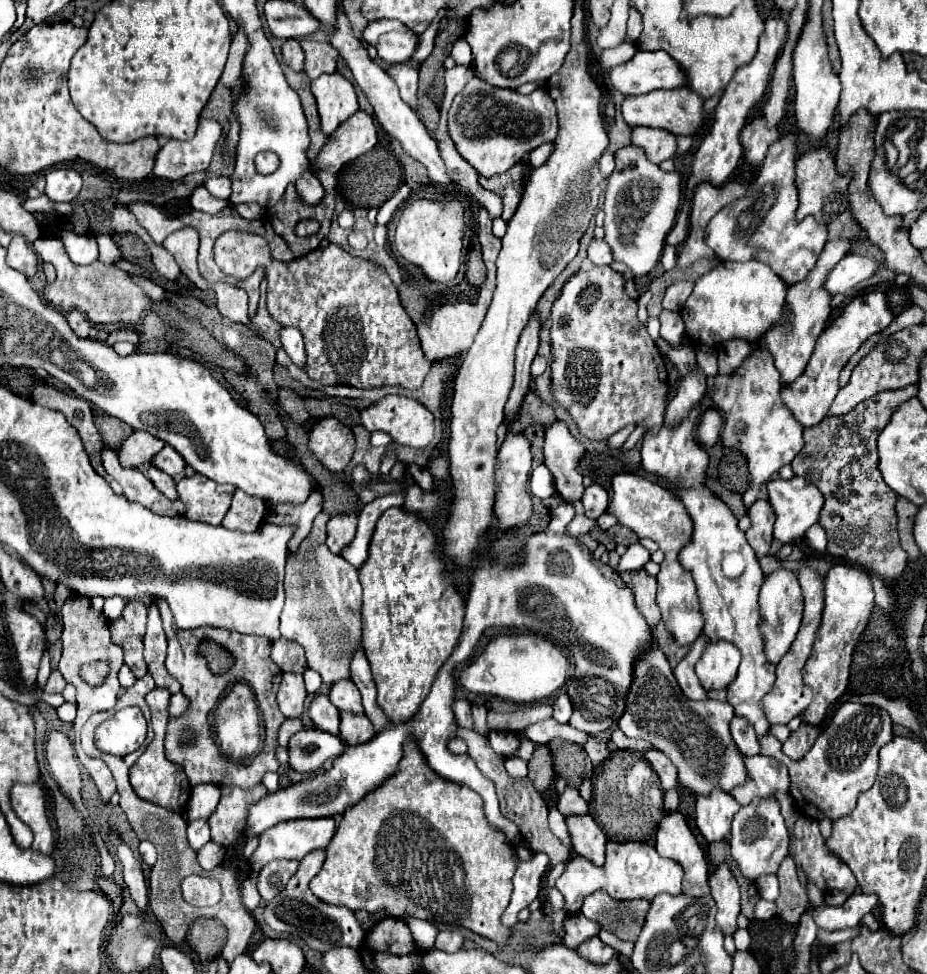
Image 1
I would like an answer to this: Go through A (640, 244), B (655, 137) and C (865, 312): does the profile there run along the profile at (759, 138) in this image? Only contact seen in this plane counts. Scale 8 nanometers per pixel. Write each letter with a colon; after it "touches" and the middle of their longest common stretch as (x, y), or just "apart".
A: apart
B: apart
C: apart

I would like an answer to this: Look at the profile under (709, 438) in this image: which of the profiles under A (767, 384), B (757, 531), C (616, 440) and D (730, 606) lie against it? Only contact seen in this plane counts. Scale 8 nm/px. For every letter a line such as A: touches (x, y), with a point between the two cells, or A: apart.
A: touches (722, 421)
B: apart
C: apart
D: touches (696, 432)

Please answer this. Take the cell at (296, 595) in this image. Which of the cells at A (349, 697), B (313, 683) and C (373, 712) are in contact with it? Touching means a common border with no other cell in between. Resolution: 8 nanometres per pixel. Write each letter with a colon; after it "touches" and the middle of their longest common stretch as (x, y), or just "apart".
A: touches (339, 679)
B: touches (317, 672)
C: touches (350, 660)

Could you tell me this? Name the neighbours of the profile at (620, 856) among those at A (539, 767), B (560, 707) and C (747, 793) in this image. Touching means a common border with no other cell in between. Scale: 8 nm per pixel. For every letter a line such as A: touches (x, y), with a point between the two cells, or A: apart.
A: apart
B: apart
C: apart

